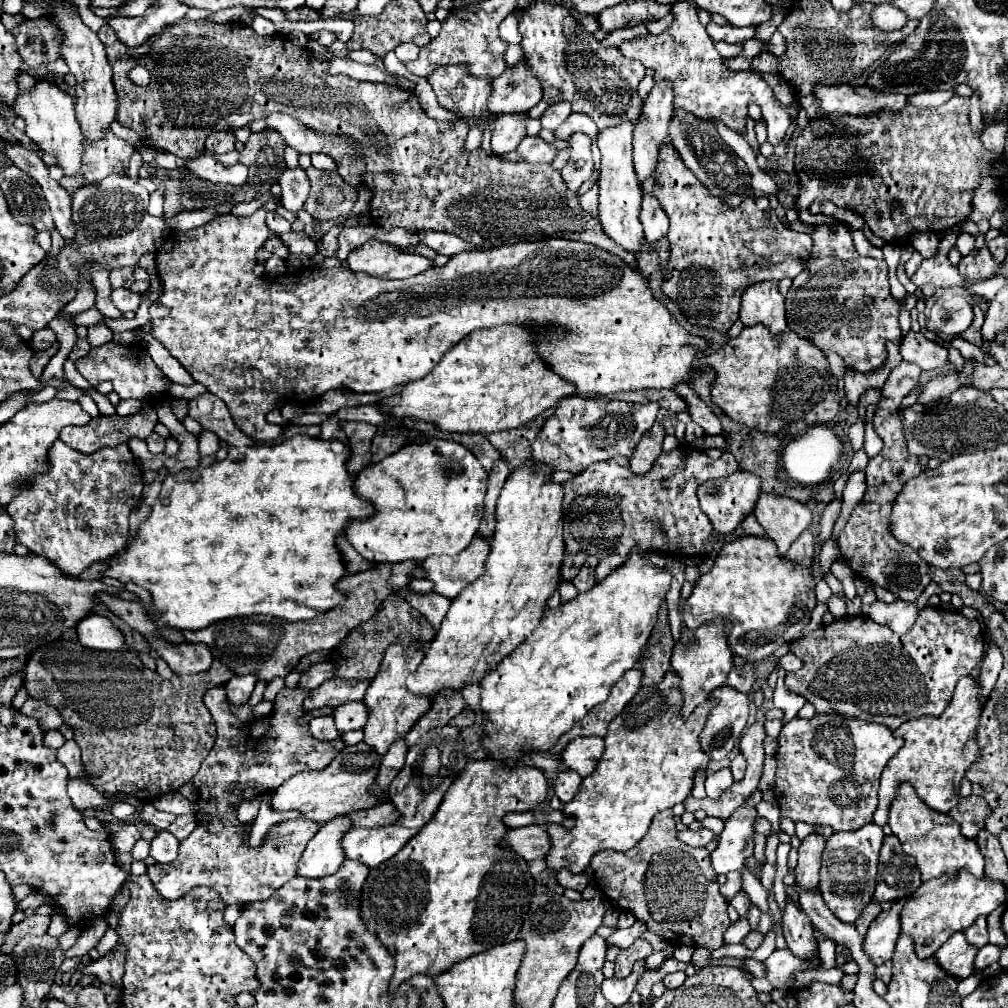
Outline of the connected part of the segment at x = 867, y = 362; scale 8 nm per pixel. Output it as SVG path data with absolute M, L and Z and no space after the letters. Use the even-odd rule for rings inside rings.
M815 224L811 230L811 238L813 252L809 258L809 268L805 268L793 280L793 286L789 288L785 298L789 330L811 340L821 350L835 350L845 360L845 366L851 370L871 372L883 366L887 358L887 342L899 340L901 336L899 324L895 322L887 324L883 320L883 316L897 316L899 310L899 304L891 296L889 284L885 282L887 274L885 260L859 256L851 238L851 228L845 224ZM833 268L867 268L867 270L859 270L859 274L849 276L847 280L851 282L847 282L849 288L845 290L845 280L843 282L837 278L833 280Z

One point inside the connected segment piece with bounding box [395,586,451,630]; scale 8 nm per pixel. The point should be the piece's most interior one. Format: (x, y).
(434, 607)

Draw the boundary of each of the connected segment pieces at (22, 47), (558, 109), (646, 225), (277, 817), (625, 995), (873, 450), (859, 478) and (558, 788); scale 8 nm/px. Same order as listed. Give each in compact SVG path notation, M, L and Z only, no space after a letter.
M33 18L13 30L19 56L31 66L47 66L59 58L61 34L49 18Z
M569 102L553 104L553 106L549 106L549 108L545 110L545 114L541 116L541 124L543 124L543 128L555 130L569 114L571 114L571 104L569 104Z
M643 196L639 220L643 224L645 238L649 242L655 242L655 240L667 236L665 230L667 230L669 222L667 222L667 216L665 216L665 210L661 208L659 200L653 200L653 196Z
M270 793L263 794L263 796L259 796L259 798L257 798L260 802L260 808L250 832L250 846L259 846L263 840L263 836L266 834L266 831L274 824L290 819L303 818L303 816L301 816L301 812L298 811L272 810L270 807L266 806L266 802L268 801L267 799L270 798Z
M638 960L633 967L633 972L619 980L619 978L609 978L603 980L603 996L613 1004L613 1006L623 1006L629 1002L629 996L633 994L633 988L637 984L637 980L645 972L645 960Z
M873 406L867 408L867 422L865 422L865 444L863 444L863 450L867 452L867 456L875 456L881 448L883 448L883 440L875 434L873 426L871 426L871 416L873 416Z
M853 472L853 476L849 476L847 486L845 486L845 492L843 492L843 508L841 508L841 514L839 514L837 522L835 522L833 538L839 536L843 524L849 520L853 508L861 502L863 492L865 492L865 474L863 472Z
M561 772L555 780L555 794L563 804L567 804L569 800L573 800L579 786L581 786L581 776L577 772Z

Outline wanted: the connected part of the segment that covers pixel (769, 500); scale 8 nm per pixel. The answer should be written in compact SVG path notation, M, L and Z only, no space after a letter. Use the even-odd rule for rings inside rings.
M761 494L753 514L765 528L765 534L777 544L779 556L785 556L789 546L811 524L811 510L795 498Z

